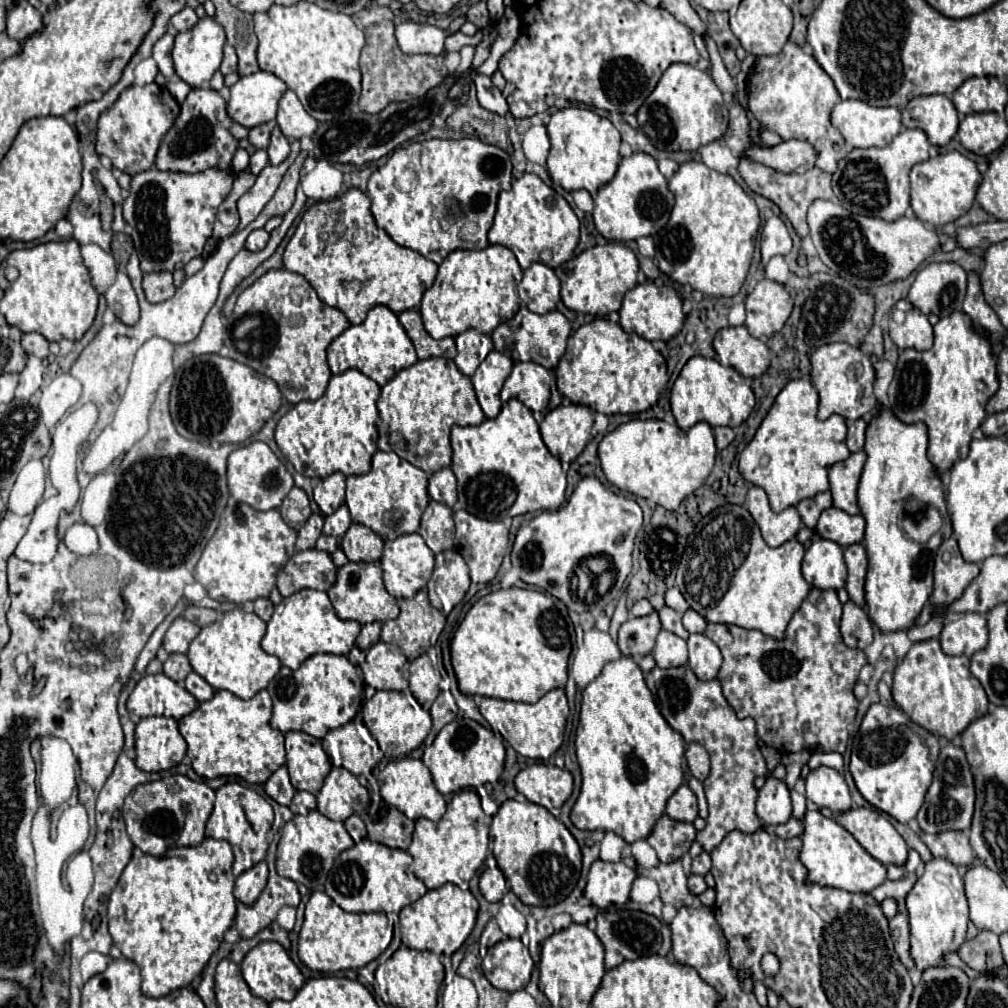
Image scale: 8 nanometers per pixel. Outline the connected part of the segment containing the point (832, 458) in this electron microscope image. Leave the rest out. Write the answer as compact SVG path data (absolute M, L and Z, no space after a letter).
M790 380L776 396L774 406L758 426L752 442L740 454L740 474L746 482L766 490L770 508L782 512L804 498L828 490L828 470L832 464L850 456L846 446L846 420L830 416L826 422L816 418L818 392L810 380Z

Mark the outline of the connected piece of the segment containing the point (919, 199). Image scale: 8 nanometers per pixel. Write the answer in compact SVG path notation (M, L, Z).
M940 152L938 156L914 164L910 170L910 184L912 184L912 208L916 218L934 226L942 228L948 222L954 222L958 216L966 214L972 208L976 190L982 182L982 176L976 164L962 156L960 152Z

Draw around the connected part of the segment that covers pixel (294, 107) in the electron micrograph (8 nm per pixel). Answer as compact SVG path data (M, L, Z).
M288 90L278 106L278 126L282 128L282 134L290 140L298 140L302 136L312 136L316 132L318 122L302 108L298 96Z

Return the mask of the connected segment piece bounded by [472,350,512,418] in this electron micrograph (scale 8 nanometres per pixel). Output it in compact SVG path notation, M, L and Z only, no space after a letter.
M494 350L472 376L472 384L486 418L494 418L500 412L500 388L510 374L510 368L512 360Z

